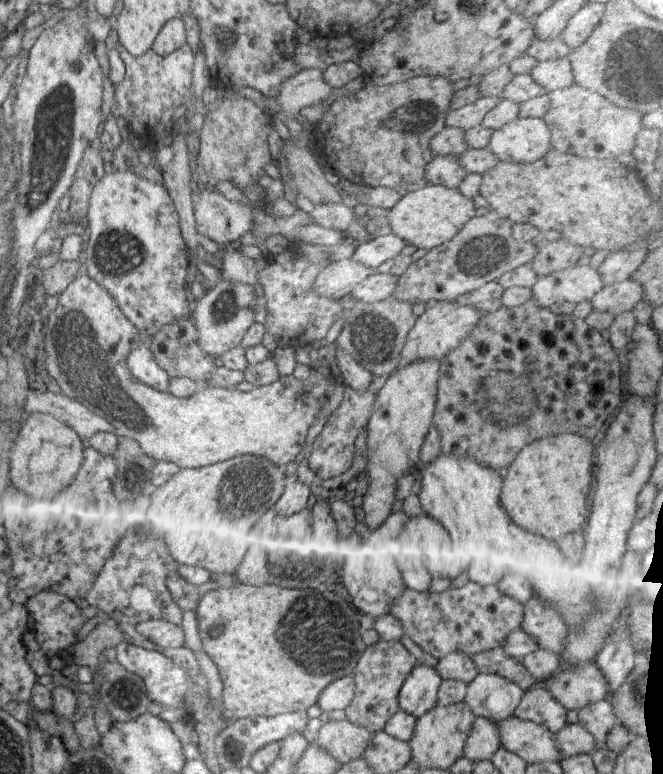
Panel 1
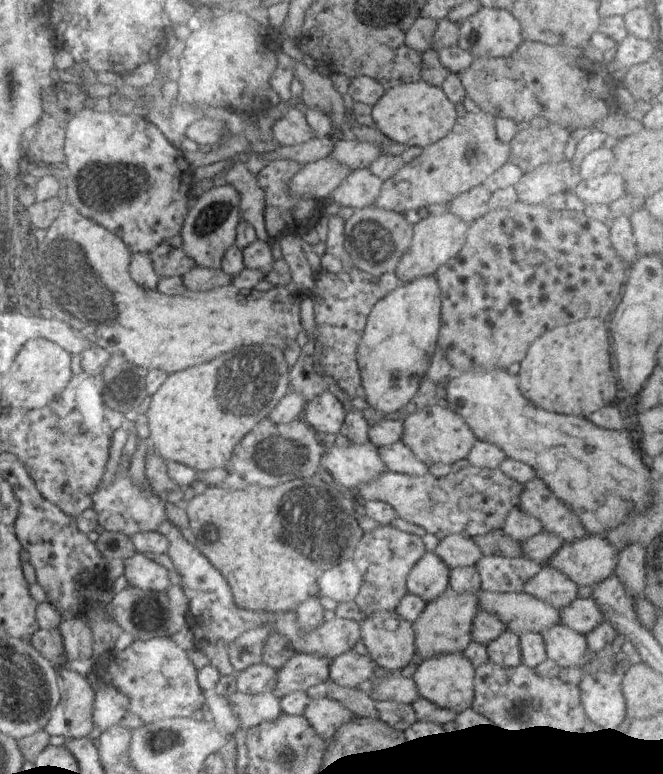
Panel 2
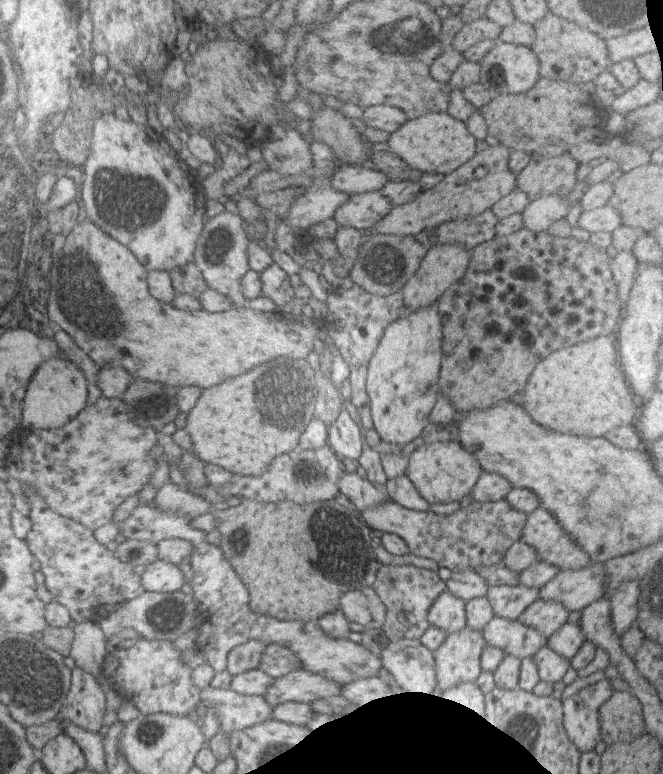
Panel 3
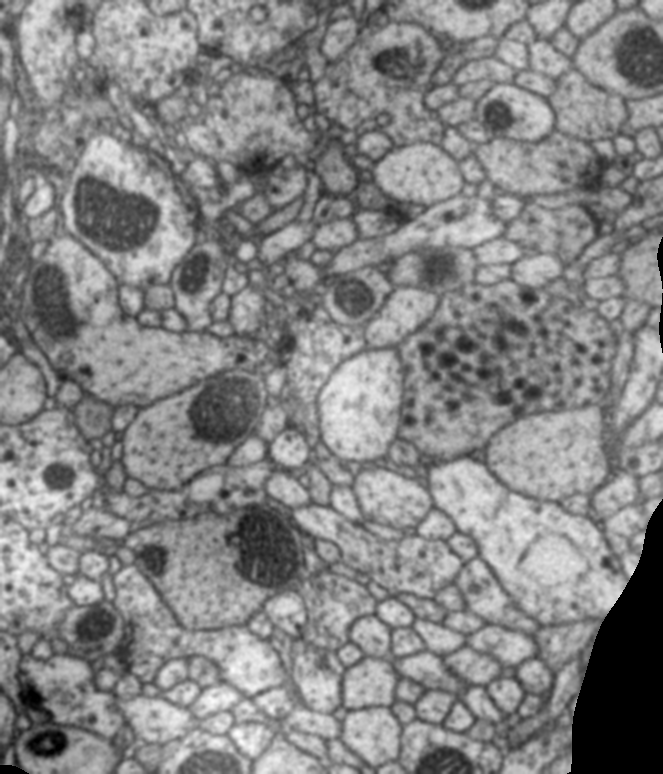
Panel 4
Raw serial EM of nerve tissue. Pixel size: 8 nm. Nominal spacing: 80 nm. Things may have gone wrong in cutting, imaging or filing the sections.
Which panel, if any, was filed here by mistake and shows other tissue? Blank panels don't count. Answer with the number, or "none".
none

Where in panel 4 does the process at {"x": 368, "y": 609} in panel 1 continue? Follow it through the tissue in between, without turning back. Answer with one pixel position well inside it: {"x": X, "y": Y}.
{"x": 283, "y": 488}

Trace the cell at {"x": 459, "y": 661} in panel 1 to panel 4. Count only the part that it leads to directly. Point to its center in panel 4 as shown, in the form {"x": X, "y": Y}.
{"x": 394, "y": 614}

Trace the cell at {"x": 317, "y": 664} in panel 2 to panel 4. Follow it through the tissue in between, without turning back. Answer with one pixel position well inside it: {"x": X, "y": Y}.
{"x": 221, "y": 698}

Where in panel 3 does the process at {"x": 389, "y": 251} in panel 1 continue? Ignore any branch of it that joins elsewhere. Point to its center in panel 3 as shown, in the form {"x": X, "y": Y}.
{"x": 355, "y": 180}

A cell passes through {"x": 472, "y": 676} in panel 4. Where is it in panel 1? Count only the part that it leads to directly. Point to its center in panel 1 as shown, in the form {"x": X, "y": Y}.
{"x": 538, "y": 706}

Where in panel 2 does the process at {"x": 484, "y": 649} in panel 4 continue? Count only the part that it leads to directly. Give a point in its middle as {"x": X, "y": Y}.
{"x": 587, "y": 562}

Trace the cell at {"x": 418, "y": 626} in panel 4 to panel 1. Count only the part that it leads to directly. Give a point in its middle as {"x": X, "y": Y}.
{"x": 491, "y": 697}

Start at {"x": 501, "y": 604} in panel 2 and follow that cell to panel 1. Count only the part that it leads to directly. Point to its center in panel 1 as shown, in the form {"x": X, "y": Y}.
{"x": 533, "y": 743}

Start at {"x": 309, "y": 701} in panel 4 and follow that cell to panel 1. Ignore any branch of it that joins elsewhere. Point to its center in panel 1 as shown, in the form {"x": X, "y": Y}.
{"x": 386, "y": 755}

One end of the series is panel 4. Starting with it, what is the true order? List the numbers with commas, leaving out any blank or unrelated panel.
4, 3, 2, 1

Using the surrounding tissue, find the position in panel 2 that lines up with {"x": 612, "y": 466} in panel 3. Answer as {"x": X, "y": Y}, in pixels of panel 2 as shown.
{"x": 598, "y": 444}

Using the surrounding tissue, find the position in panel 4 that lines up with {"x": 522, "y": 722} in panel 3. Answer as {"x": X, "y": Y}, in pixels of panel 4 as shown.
{"x": 447, "y": 761}

